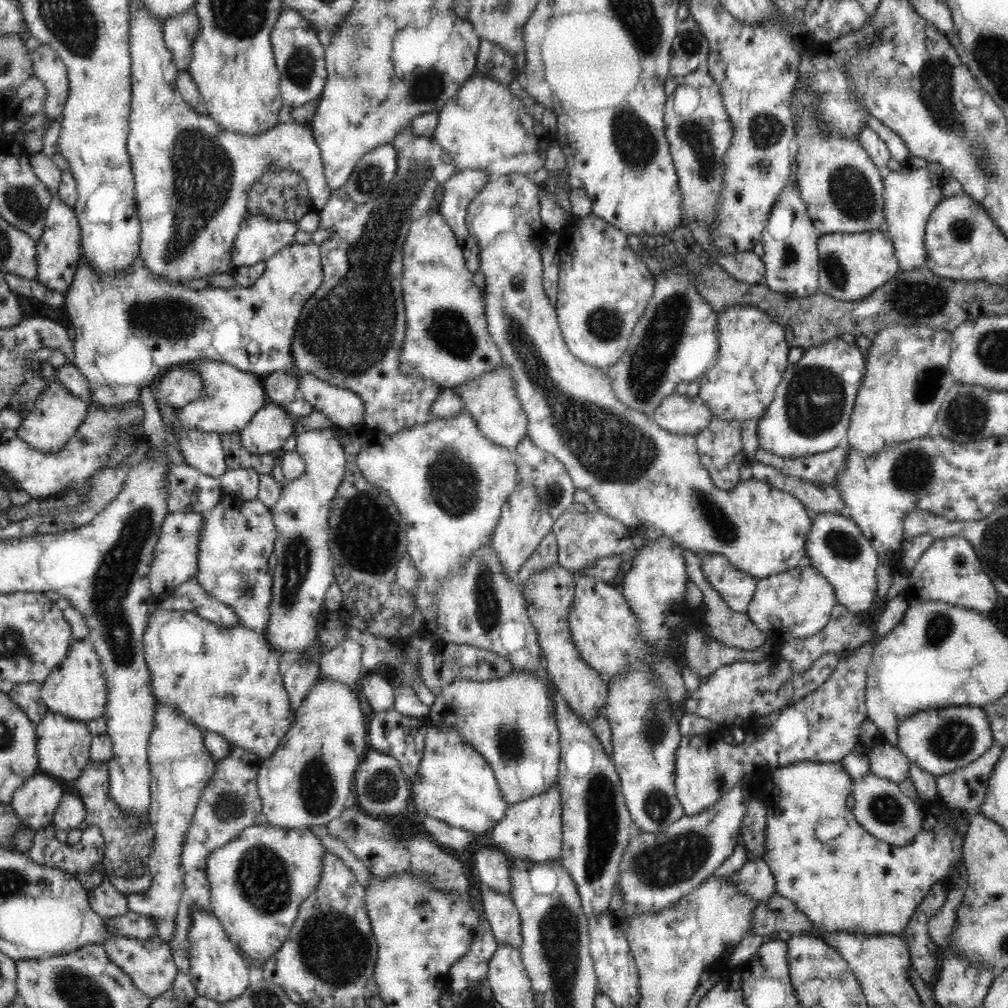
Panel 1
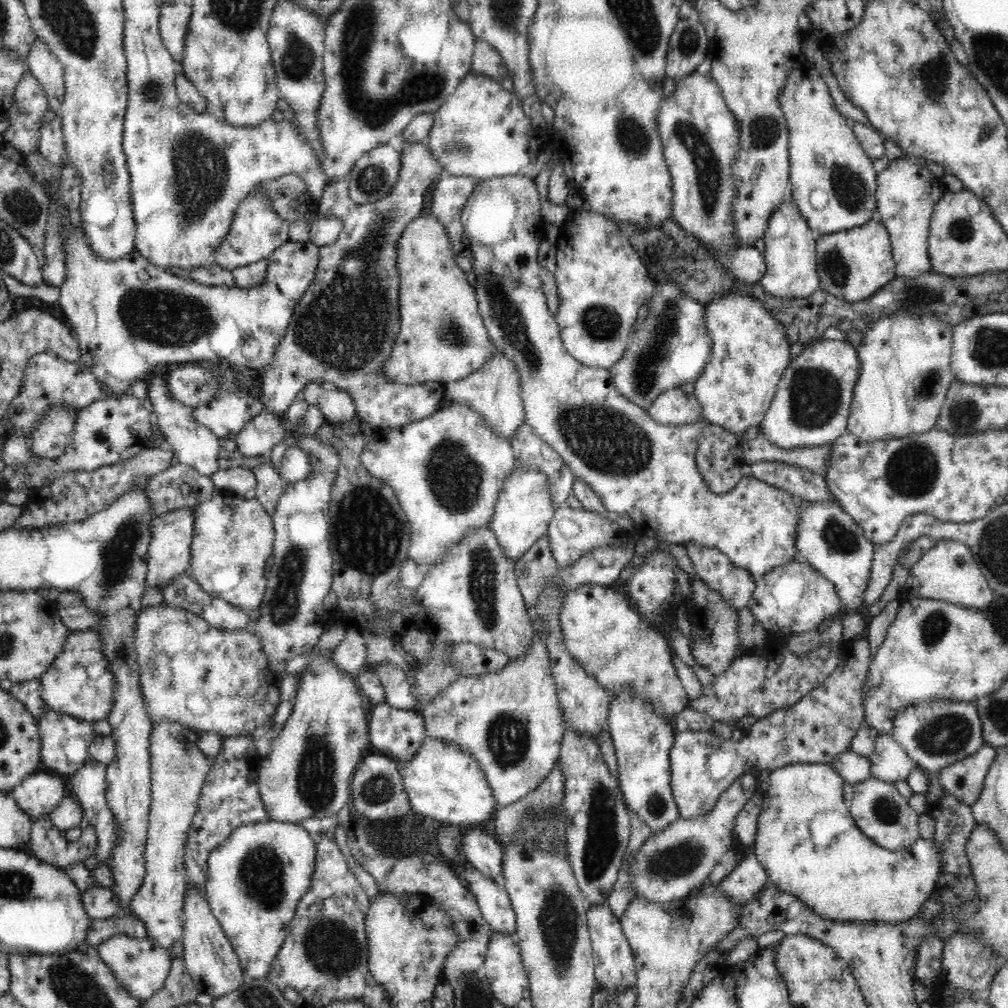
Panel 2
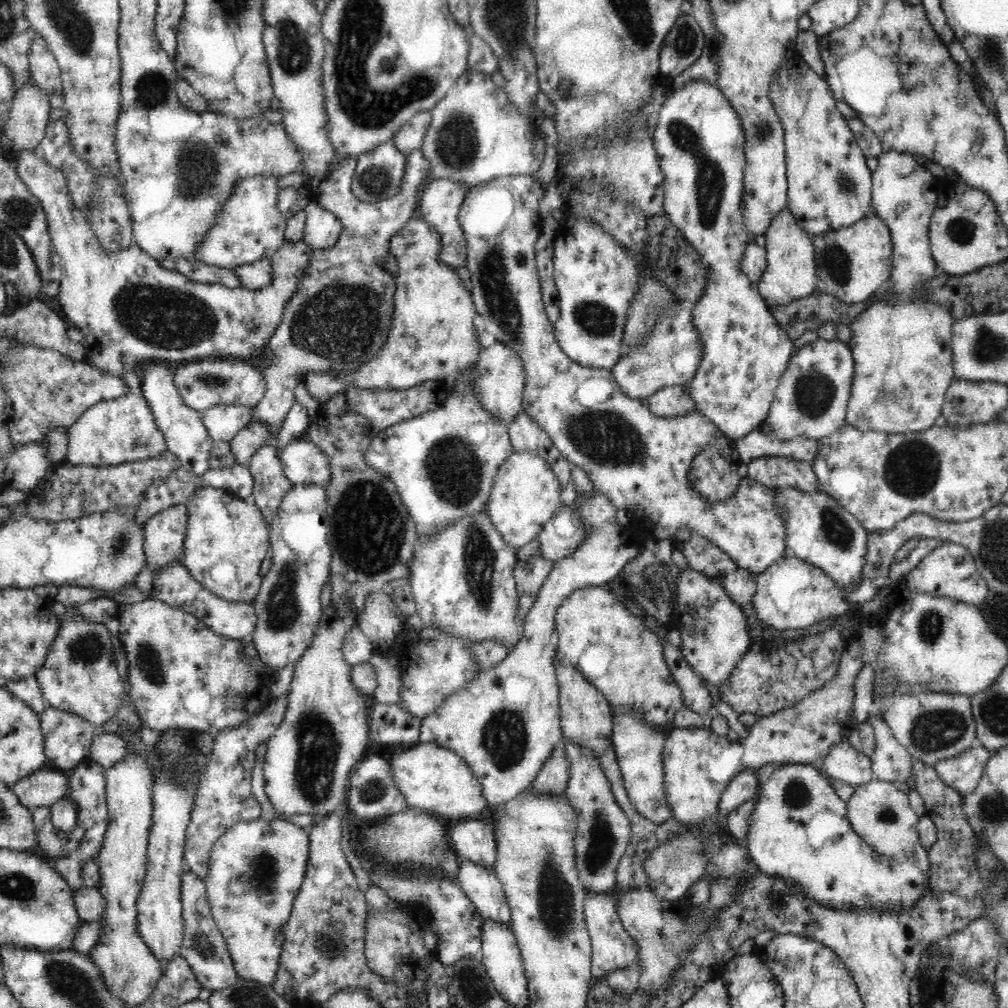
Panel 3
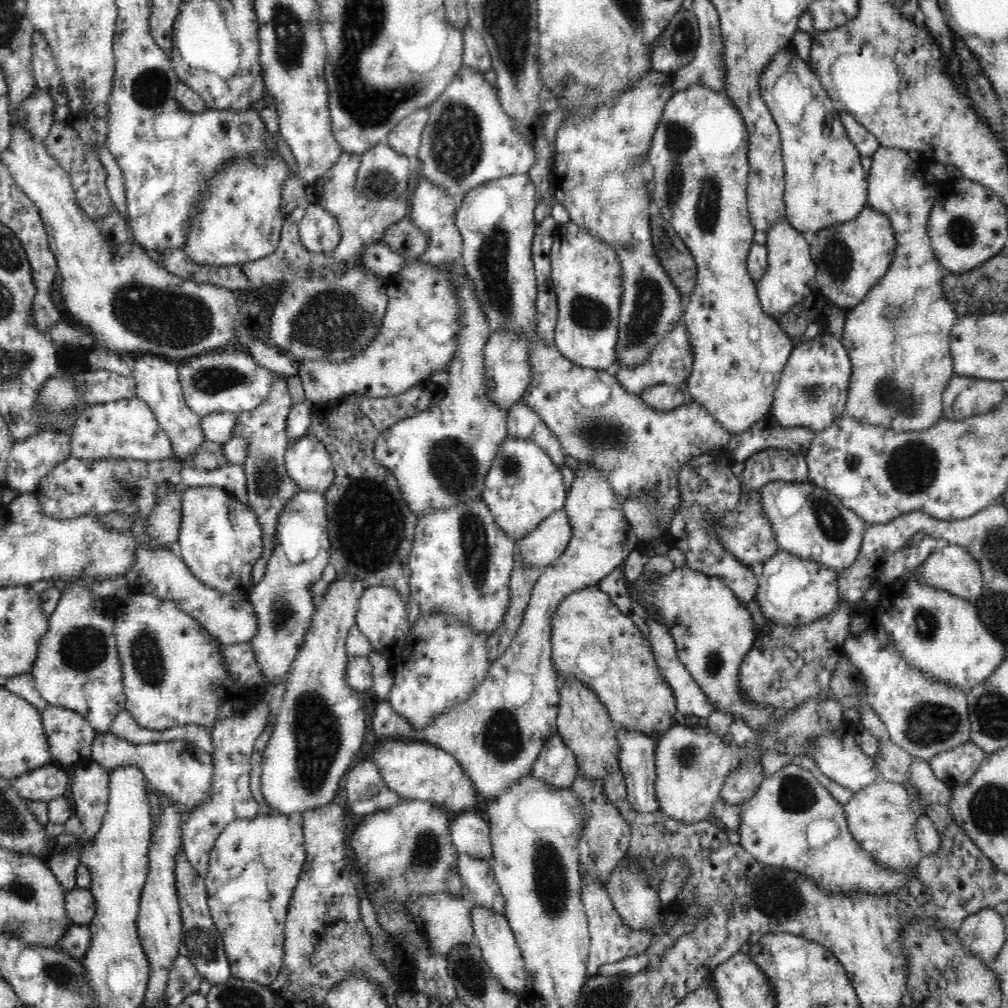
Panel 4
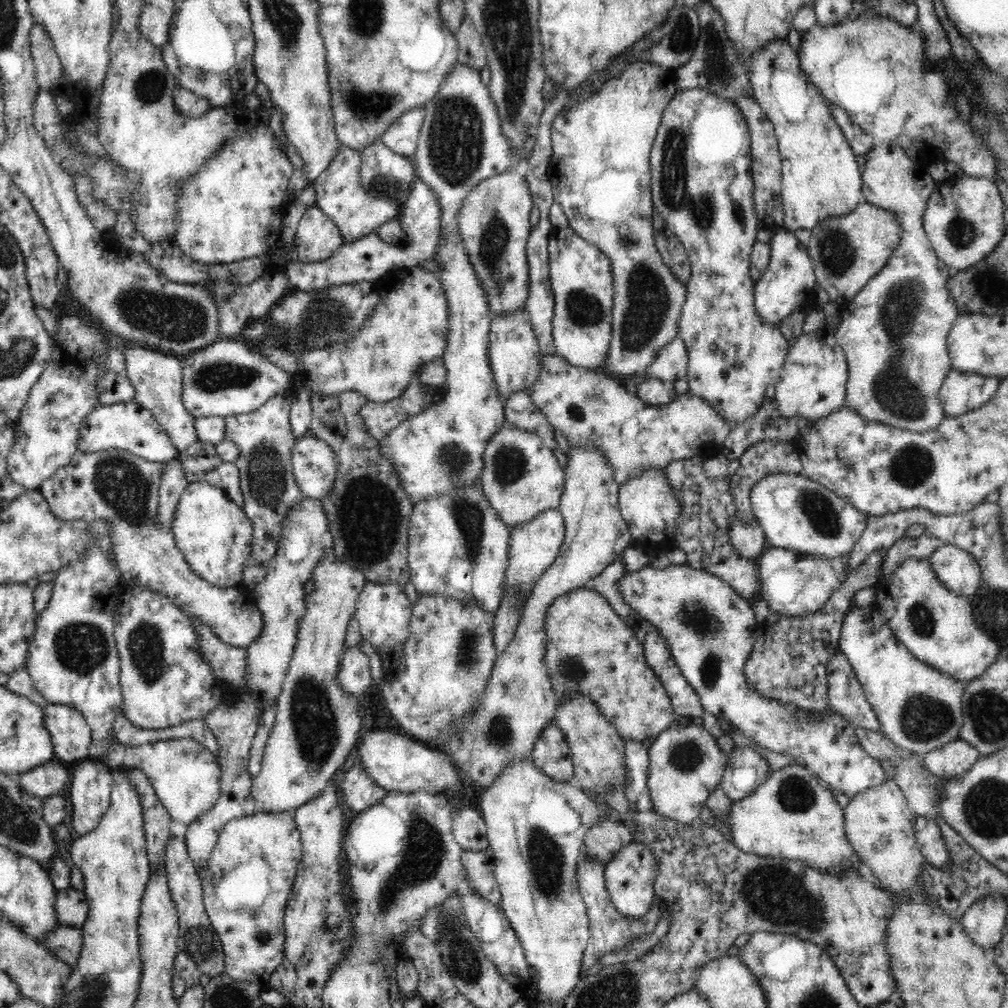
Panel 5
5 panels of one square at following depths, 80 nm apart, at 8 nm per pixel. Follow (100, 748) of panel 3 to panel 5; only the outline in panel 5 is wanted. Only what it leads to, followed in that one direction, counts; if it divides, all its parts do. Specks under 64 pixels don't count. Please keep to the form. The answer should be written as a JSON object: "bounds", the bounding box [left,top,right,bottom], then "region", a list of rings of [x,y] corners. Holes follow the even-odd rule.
{"bounds":[102,738,222,825],"region":[[[190,738],[159,741],[138,747],[126,746],[119,739],[102,763],[110,770],[140,767],[146,773],[158,799],[170,813],[171,820],[182,824],[189,825],[202,814],[206,814],[216,804],[221,792],[222,773],[219,772],[217,756],[200,742]]]}

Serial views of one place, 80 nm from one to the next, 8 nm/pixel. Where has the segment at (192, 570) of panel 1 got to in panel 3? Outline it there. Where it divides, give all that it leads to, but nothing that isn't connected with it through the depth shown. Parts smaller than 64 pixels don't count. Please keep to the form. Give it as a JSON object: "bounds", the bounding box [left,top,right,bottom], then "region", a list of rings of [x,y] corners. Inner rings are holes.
{"bounds":[143,503,188,570],"region":[[[176,503],[164,510],[161,510],[152,516],[143,527],[143,533],[145,536],[145,555],[147,556],[147,563],[150,569],[156,570],[162,567],[167,567],[170,563],[182,563],[178,562],[180,556],[182,556],[183,540],[186,536],[188,523],[188,512],[184,503]]]}

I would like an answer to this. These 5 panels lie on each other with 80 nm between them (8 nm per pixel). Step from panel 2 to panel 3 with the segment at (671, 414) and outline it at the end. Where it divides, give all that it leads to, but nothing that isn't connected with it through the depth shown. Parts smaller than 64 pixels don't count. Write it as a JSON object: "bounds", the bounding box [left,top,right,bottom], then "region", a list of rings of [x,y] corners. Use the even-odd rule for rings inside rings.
{"bounds":[646,385,697,417],"region":[[[684,385],[670,386],[657,390],[646,398],[649,409],[656,416],[671,417],[692,412],[697,404]]]}

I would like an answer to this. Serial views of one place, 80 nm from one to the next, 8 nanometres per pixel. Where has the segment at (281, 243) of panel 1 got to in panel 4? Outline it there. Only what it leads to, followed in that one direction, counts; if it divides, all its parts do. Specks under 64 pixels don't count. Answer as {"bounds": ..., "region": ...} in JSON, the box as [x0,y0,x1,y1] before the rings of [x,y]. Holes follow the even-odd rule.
{"bounds":[185,155,290,265],"region":[[[272,155],[265,161],[256,159],[234,159],[207,186],[207,195],[201,200],[196,215],[189,224],[186,235],[185,254],[200,265],[244,265],[274,254],[280,244],[280,230],[287,215],[282,210],[282,186],[288,180],[290,172],[282,157]]]}

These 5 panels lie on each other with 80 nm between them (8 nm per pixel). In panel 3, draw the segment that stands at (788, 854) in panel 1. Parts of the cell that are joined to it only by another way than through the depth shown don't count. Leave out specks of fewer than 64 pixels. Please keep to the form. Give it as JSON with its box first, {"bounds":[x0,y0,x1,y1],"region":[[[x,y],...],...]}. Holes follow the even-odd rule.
{"bounds":[745,763,930,911],"region":[[[802,763],[780,766],[772,773],[768,782],[759,788],[758,800],[749,816],[749,829],[745,839],[752,862],[764,874],[792,879],[794,883],[806,889],[806,895],[810,895],[816,901],[834,909],[874,907],[874,909],[881,911],[887,908],[903,907],[907,909],[917,903],[927,887],[930,870],[928,850],[918,844],[915,856],[910,861],[898,862],[896,859],[876,853],[876,850],[865,844],[852,827],[844,828],[844,832],[840,830],[836,834],[834,826],[840,824],[840,828],[842,828],[844,822],[840,822],[840,820],[847,820],[847,816],[844,816],[847,814],[847,804],[837,796],[830,784],[830,779],[825,778],[824,772],[820,773],[816,766]],[[820,812],[832,812],[838,816],[838,820],[828,822],[828,834],[830,836],[820,836],[816,840],[818,850],[814,850],[814,844],[810,842],[810,836],[808,836],[808,834],[812,834],[812,824],[808,824],[808,822]]]}

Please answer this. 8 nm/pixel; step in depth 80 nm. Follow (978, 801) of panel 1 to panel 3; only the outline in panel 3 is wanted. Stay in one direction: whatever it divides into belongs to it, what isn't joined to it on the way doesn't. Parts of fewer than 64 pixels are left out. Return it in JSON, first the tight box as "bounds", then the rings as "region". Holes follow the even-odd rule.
{"bounds":[934,745,993,797],"region":[[[976,745],[966,752],[960,752],[954,758],[938,760],[934,768],[941,780],[954,788],[962,797],[972,794],[980,782],[986,762],[992,758],[993,752],[981,745]]]}

